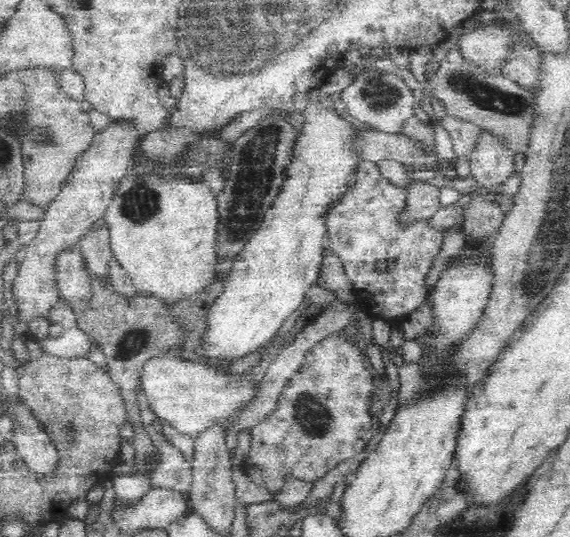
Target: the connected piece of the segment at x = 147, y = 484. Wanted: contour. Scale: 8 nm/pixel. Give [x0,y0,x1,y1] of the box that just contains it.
[111,444,160,512]

